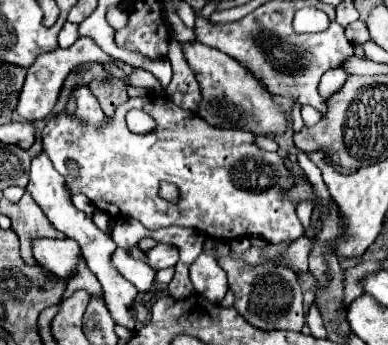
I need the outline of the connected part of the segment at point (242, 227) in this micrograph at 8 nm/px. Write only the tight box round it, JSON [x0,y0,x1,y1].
[43,88,303,244]

